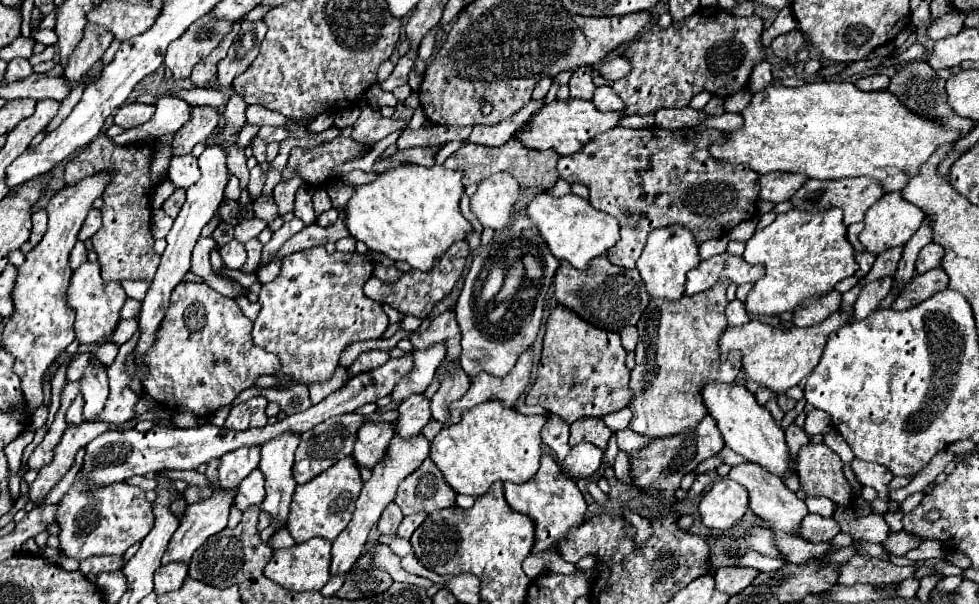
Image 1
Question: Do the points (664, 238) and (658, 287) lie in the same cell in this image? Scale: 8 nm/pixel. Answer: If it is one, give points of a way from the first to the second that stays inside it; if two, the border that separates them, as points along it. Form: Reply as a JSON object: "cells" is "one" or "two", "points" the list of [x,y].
{"cells":"one","points":[[656,261]]}

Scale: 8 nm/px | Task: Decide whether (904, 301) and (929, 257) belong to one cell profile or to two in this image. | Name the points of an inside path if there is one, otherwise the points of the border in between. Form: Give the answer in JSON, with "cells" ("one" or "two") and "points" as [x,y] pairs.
{"cells":"two","points":[[915,274],[924,274],[924,272],[928,272],[928,270],[933,270],[934,268],[939,267]]}

